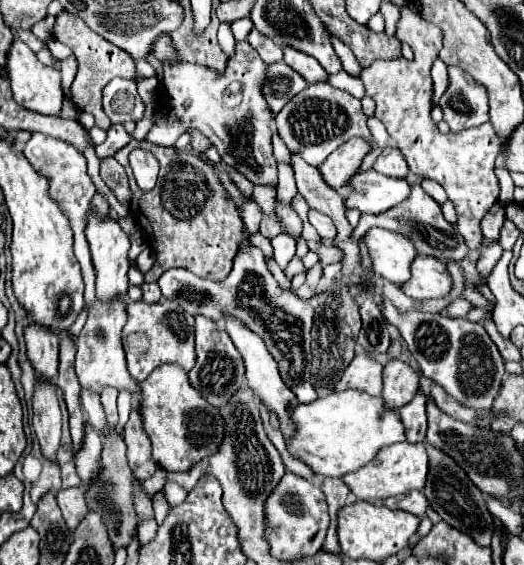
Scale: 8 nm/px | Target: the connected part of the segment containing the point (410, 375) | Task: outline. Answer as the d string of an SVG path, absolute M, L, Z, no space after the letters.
M400 359L388 361L382 373L382 401L386 403L386 409L398 411L406 403L410 403L412 397L418 393L418 381L420 373L412 365Z

